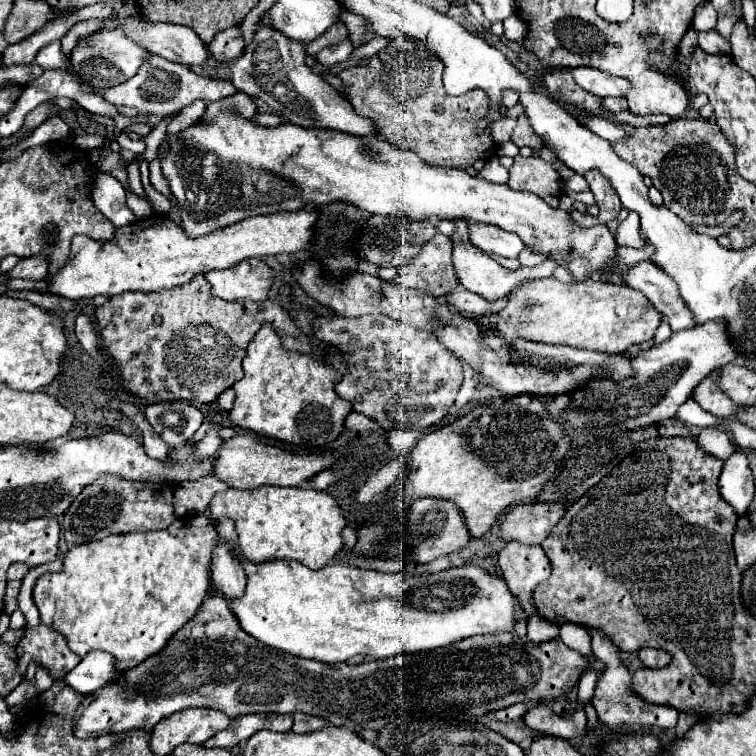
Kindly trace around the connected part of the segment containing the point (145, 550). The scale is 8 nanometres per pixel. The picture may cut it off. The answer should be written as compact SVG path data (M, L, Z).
M204 515L180 517L164 531L110 535L100 541L76 545L64 555L62 571L44 573L34 585L40 619L46 627L62 633L76 655L84 657L90 649L100 649L118 659L118 669L128 671L160 651L196 615L210 587L212 551L216 545L218 533Z

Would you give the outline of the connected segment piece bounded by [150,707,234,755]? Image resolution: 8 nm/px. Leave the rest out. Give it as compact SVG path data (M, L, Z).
M192 707L162 719L154 731L150 747L156 755L172 753L180 743L198 743L202 745L206 739L224 731L232 725L234 717L224 715L224 711L214 711L208 707Z

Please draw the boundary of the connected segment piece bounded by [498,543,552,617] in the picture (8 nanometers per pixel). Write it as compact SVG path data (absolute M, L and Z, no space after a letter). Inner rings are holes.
M508 543L498 553L498 565L510 591L516 595L522 613L526 617L536 615L538 611L532 597L534 589L552 573L550 559L544 549L540 545Z

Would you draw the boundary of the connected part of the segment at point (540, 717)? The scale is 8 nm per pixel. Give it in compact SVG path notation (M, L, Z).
M536 705L524 715L524 721L528 727L540 733L566 739L572 745L584 743L586 739L586 713L582 707L578 707L570 717L562 717L550 711L546 705Z

